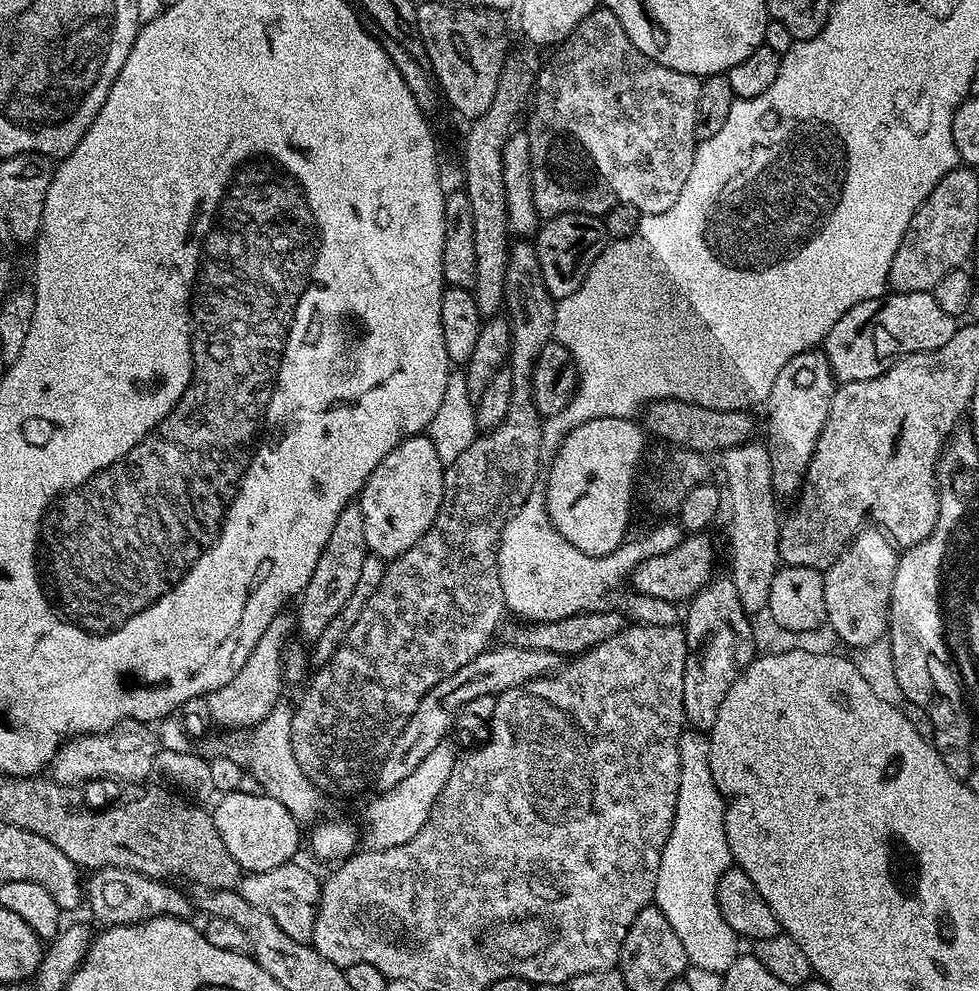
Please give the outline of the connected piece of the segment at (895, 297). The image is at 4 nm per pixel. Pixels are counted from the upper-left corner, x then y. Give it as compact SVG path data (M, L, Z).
M896 292L878 300L858 302L858 306L846 310L826 334L822 350L840 384L862 382L878 378L903 356L946 346L957 327L957 317L946 314L931 292Z

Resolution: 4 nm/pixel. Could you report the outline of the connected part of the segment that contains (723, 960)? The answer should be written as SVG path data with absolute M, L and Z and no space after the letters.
M695 730L681 731L678 758L680 759L678 802L672 829L666 838L666 846L662 850L662 862L658 866L654 904L655 907L662 910L666 922L670 922L670 926L674 929L674 934L678 934L678 938L682 942L682 950L686 950L689 965L698 970L710 970L723 974L726 970L730 970L730 966L741 951L741 941L736 932L730 930L730 926L726 926L726 918L722 918L716 901L718 882L724 871L733 867L734 864L724 825L724 796L714 782L714 774L710 774L707 735Z

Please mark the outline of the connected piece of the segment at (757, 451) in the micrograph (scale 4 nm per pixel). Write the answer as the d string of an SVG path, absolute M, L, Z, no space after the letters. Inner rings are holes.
M749 442L746 444L740 444L736 448L728 448L722 453L722 460L724 460L724 480L722 479L723 487L726 489L726 504L732 507L732 521L728 524L728 548L732 551L732 569L730 569L730 575L734 582L734 590L738 590L738 602L742 602L744 611L749 614L755 614L755 612L763 613L768 606L768 599L770 598L770 582L774 582L774 574L777 568L781 567L782 561L780 559L780 526L782 523L781 517L776 517L776 506L778 503L775 493L772 491L772 471L770 470L770 454L768 453L767 443Z

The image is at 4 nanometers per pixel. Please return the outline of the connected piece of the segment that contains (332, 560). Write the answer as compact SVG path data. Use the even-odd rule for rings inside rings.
M353 502L338 514L338 522L334 522L334 530L330 530L330 538L326 538L326 546L322 550L322 558L318 558L318 566L314 566L314 574L310 574L310 582L304 587L299 597L298 615L299 631L304 631L305 641L311 642L326 630L326 625L346 606L346 598L350 598L354 586L358 582L358 573L362 570L362 562L370 555L364 537L364 519L359 503Z

